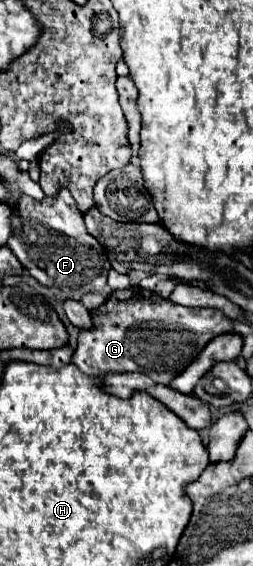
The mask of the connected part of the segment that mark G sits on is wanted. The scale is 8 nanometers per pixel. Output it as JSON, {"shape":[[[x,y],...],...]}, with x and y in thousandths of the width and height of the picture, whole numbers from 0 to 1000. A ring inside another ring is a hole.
{"shape":[[[514,507],[490,514],[451,514],[427,528],[356,549],[364,578],[316,581],[308,613],[292,620],[285,641],[324,652],[324,659],[364,666],[545,655],[609,670],[617,677],[664,680],[696,663],[751,645],[751,638],[791,624],[791,617],[862,588],[917,585],[917,571],[870,549],[846,553],[854,567],[814,564],[838,542],[727,542],[664,528],[609,521],[585,511]],[[830,567],[830,578],[814,571]],[[838,581],[838,585],[822,585]]]}

